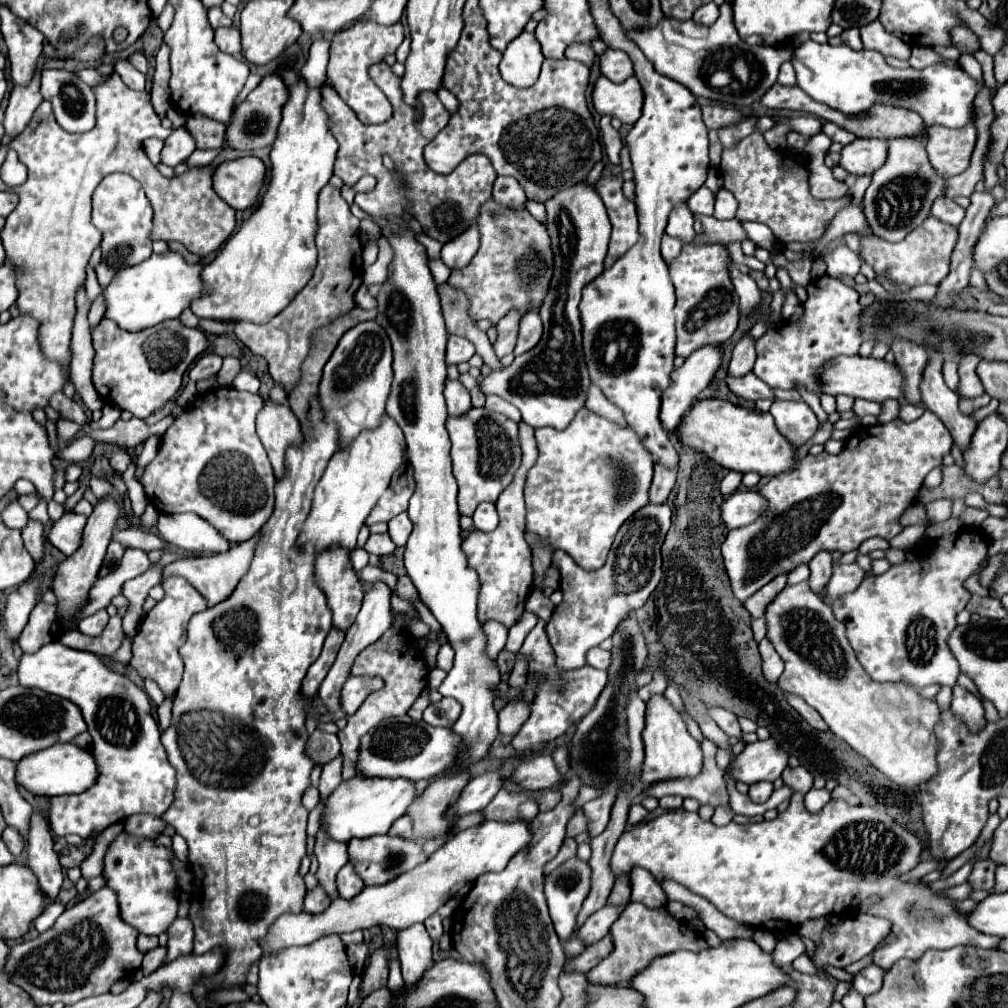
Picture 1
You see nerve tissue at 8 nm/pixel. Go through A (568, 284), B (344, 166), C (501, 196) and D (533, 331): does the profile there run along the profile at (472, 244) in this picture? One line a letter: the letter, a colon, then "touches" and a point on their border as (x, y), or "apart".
A: apart
B: touches (460, 233)
C: apart
D: apart

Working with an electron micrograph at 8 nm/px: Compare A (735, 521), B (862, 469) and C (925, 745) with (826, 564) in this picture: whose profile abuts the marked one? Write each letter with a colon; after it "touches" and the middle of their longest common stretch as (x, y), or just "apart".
A: apart
B: touches (817, 553)
C: touches (813, 591)

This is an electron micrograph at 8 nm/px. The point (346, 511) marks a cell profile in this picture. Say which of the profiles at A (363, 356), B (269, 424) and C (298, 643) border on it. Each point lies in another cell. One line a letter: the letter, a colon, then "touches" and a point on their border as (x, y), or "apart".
A: touches (362, 431)
B: apart
C: touches (310, 506)

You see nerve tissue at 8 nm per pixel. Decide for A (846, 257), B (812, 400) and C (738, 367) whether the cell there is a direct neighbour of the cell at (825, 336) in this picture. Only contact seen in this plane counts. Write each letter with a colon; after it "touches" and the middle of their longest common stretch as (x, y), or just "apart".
A: touches (831, 276)
B: touches (806, 388)
C: touches (756, 356)

